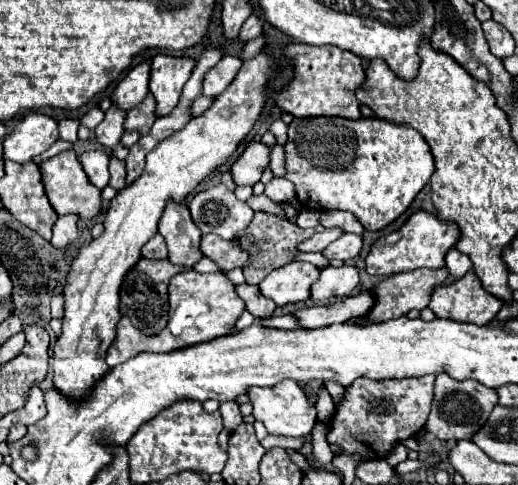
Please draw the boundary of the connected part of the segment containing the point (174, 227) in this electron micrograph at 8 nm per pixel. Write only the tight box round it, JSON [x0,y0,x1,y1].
[158,200,200,268]

